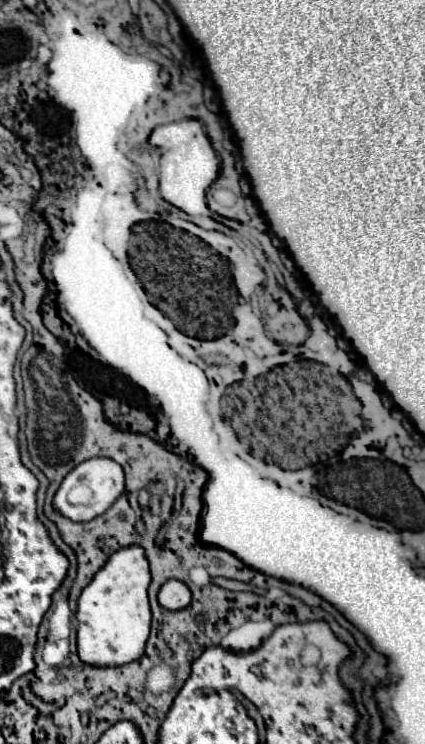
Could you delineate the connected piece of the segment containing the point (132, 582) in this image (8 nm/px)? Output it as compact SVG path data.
M128 545L110 555L106 565L94 575L90 585L84 587L76 619L78 619L78 655L84 663L96 667L124 665L144 653L150 635L150 563L140 545Z

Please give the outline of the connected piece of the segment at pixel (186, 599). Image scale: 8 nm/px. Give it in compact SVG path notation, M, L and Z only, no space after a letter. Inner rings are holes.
M170 579L162 585L162 589L158 593L158 601L166 609L184 609L192 601L192 591L188 589L186 583L182 583L178 579Z

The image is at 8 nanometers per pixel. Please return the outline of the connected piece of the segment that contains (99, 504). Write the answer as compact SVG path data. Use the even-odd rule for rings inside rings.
M92 457L82 461L68 473L56 491L54 497L54 507L66 515L72 521L92 521L94 517L102 515L126 489L124 483L124 469L108 457Z

